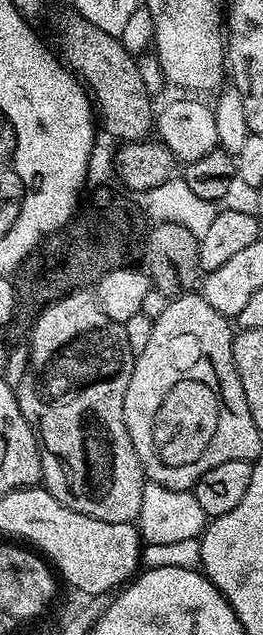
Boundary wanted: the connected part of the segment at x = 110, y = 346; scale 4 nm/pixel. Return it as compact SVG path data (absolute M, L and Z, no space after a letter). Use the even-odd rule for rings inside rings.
M82 288L47 306L33 322L27 374L16 387L16 393L20 412L36 420L44 489L60 504L84 516L105 522L134 522L140 512L144 475L124 424L124 392L128 380L132 380L136 357L132 348L128 348L125 325L112 321L97 297Z

